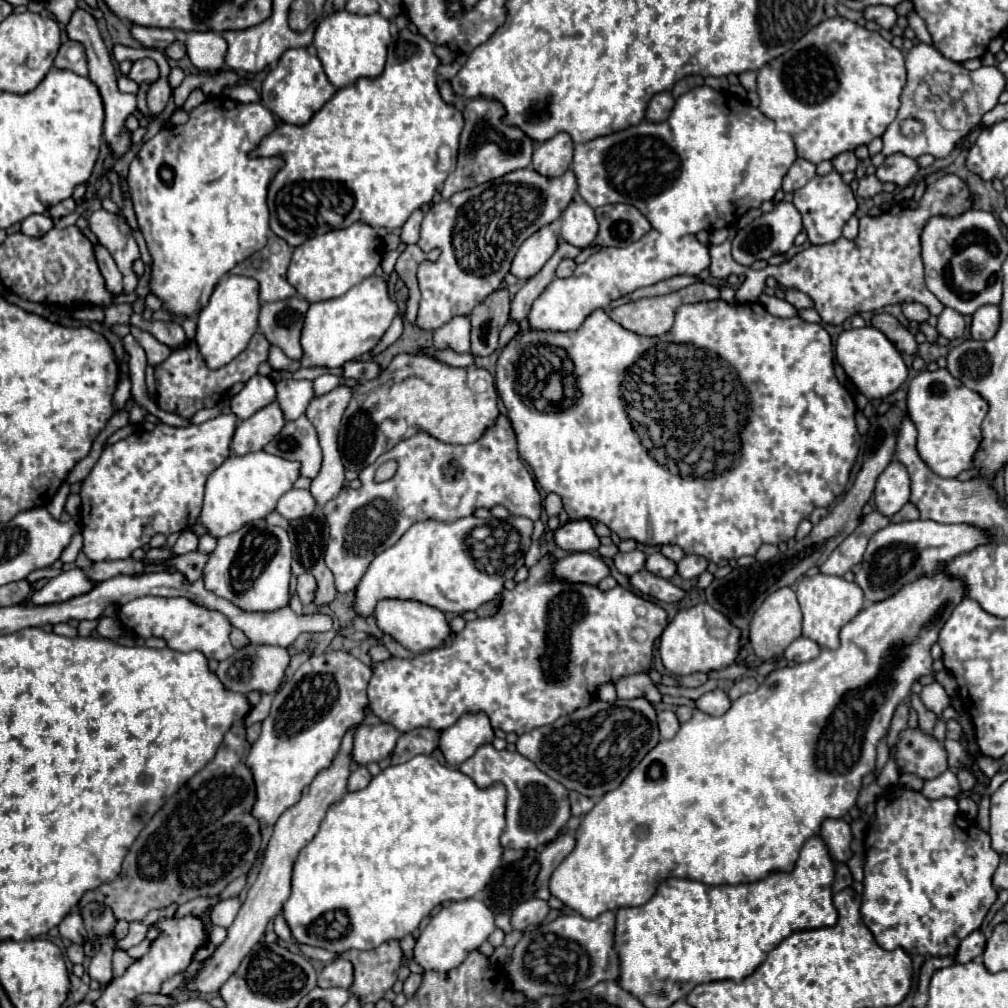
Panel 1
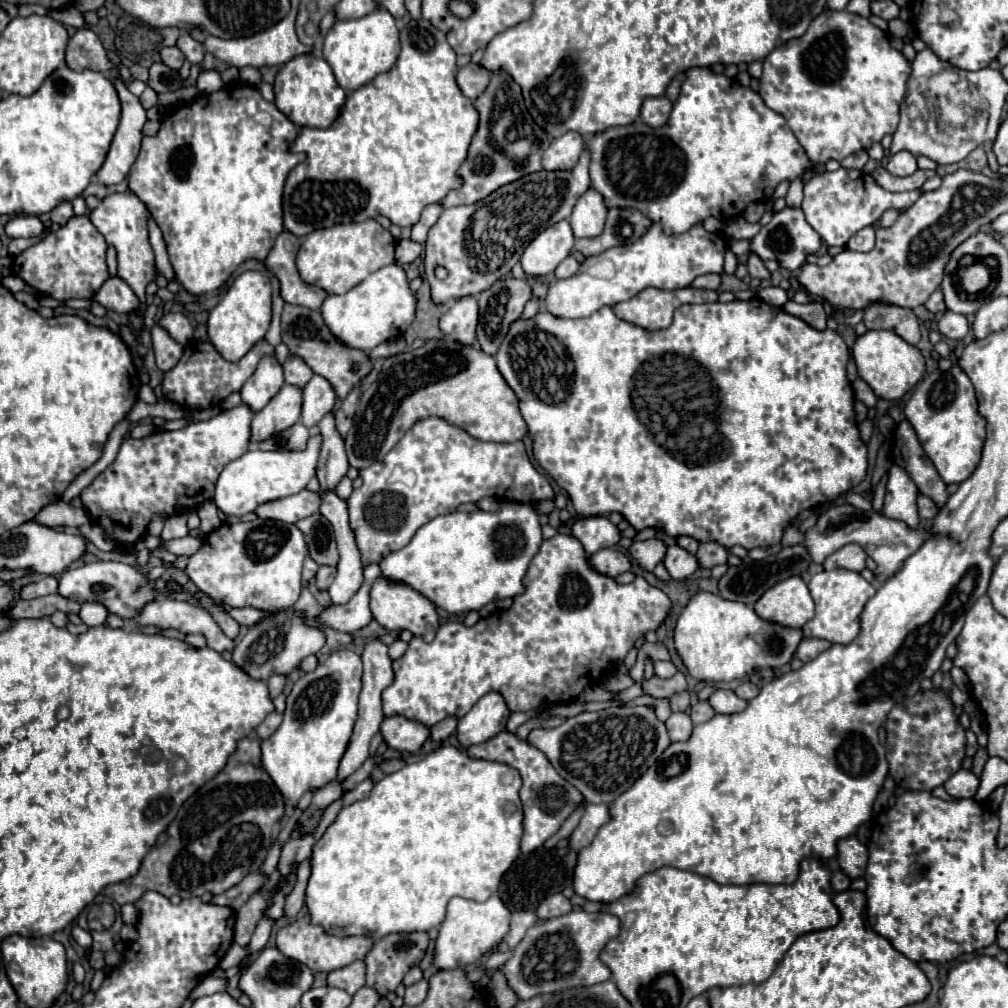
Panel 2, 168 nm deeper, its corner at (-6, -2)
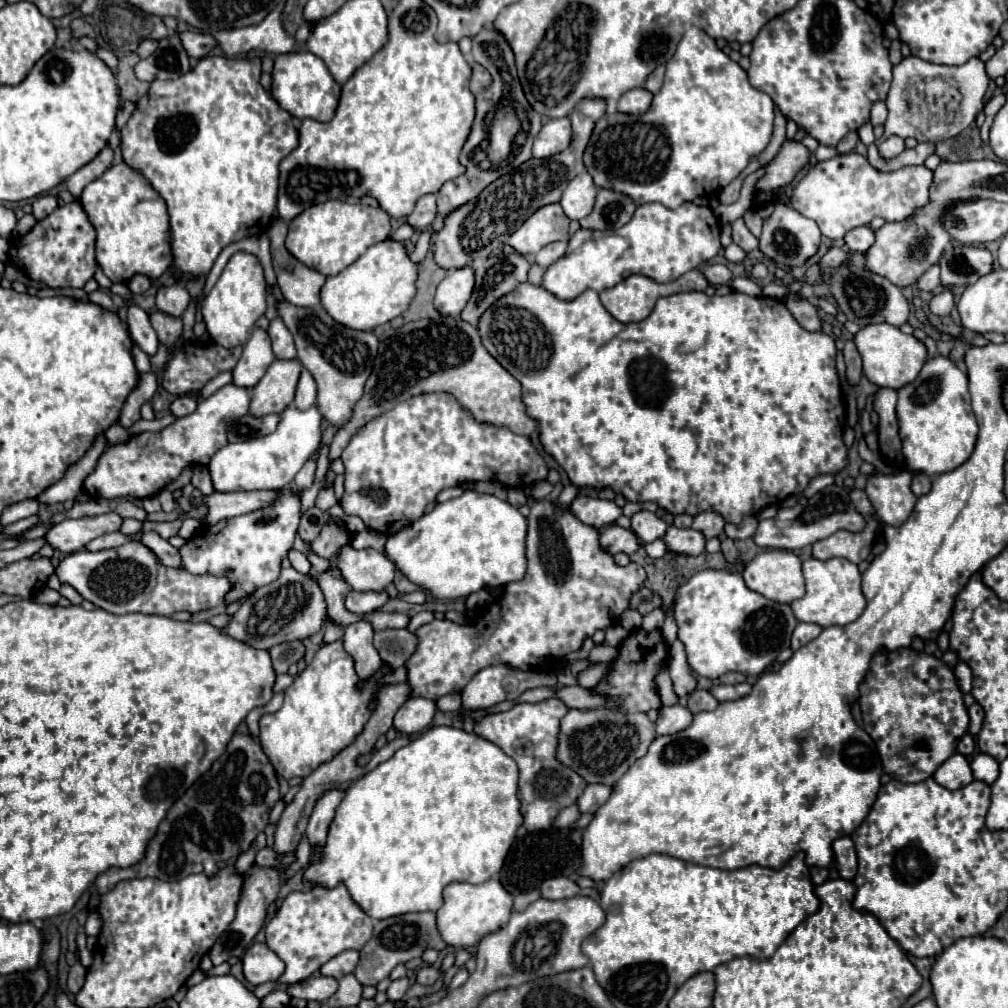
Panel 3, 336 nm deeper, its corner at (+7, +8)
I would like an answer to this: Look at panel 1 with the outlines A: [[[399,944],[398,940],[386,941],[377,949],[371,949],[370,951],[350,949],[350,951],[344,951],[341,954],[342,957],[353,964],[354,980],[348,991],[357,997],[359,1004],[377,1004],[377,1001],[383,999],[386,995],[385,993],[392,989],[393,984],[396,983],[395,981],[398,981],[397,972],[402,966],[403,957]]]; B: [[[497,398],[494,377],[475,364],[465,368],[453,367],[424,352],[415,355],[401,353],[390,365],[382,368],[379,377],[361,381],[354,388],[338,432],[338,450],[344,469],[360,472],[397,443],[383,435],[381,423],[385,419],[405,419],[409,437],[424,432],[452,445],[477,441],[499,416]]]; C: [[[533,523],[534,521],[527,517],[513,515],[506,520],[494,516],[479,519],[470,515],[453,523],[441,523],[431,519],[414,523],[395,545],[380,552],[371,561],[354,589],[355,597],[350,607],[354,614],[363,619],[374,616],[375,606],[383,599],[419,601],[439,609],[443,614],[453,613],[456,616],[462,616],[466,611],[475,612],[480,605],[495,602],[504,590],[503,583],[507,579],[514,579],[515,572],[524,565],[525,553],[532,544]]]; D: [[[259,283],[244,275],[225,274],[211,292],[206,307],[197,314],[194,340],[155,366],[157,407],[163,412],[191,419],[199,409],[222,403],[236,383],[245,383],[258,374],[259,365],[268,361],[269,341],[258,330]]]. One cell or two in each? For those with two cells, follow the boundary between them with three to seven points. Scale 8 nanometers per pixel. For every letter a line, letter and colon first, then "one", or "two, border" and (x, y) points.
A: one
B: one
C: one
D: two, border (258, 331), (240, 353), (214, 369), (204, 362), (194, 339)

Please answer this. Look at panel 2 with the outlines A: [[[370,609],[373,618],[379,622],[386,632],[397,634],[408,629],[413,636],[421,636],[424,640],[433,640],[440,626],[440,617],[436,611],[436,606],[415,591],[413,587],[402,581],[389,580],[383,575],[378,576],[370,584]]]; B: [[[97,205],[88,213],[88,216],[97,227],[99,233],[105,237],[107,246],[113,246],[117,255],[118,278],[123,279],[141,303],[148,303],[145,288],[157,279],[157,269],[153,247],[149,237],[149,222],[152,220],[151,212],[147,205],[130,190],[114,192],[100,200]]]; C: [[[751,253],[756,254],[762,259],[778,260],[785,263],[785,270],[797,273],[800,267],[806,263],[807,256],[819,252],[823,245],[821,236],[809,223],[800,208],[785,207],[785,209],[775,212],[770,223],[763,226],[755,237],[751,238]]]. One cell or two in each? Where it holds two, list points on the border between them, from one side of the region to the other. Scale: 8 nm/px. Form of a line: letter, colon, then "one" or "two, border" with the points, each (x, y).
A: one
B: one
C: one

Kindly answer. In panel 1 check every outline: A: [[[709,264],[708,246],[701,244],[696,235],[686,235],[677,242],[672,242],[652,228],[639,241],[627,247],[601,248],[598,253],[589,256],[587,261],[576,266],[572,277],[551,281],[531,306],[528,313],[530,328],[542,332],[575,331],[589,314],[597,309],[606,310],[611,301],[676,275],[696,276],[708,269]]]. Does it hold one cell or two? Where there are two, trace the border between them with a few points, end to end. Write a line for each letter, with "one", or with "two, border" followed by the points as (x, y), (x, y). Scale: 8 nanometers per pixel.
A: one

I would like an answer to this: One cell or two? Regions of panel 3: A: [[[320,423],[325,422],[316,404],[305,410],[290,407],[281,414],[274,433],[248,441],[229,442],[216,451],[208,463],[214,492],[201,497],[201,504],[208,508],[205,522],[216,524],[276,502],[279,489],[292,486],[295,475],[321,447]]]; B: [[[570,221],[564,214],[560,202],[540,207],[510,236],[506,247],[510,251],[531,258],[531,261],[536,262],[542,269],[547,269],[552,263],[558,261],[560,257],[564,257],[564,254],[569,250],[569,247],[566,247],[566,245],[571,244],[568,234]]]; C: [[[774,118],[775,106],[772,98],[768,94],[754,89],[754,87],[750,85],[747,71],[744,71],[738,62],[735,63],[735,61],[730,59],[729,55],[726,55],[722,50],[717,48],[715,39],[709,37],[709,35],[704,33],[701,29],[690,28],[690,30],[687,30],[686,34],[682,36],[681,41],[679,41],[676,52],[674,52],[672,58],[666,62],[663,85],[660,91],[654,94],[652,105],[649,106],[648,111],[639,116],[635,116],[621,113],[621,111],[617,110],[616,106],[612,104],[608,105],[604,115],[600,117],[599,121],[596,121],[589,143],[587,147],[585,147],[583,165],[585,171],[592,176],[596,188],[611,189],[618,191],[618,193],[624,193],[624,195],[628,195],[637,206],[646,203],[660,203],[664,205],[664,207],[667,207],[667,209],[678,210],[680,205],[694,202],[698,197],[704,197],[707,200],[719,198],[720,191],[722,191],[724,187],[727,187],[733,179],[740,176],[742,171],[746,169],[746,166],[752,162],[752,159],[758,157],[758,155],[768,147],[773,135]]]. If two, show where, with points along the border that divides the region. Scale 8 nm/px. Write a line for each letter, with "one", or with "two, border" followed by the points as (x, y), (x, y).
A: two, border (278, 490), (252, 489), (236, 490), (234, 492), (214, 492)
B: two, border (569, 241), (561, 239), (550, 242), (530, 257)
C: one

